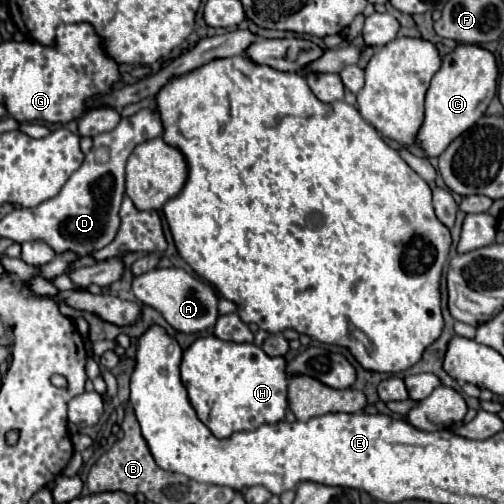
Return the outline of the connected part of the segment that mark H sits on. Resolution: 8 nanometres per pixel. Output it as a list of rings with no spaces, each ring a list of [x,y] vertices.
[[[207,335],[193,341],[183,353],[181,381],[187,387],[197,417],[215,437],[225,439],[235,431],[253,431],[265,423],[285,419],[289,407],[285,365],[287,361],[283,357],[269,357],[253,343],[237,345]]]

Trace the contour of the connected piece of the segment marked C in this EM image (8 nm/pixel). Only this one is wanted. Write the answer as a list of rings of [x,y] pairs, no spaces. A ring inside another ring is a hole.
[[[457,45],[449,55],[445,55],[439,73],[433,77],[431,87],[425,97],[425,121],[419,131],[421,149],[437,157],[445,147],[457,139],[465,129],[469,129],[489,107],[497,93],[499,67],[495,55],[481,45]]]

